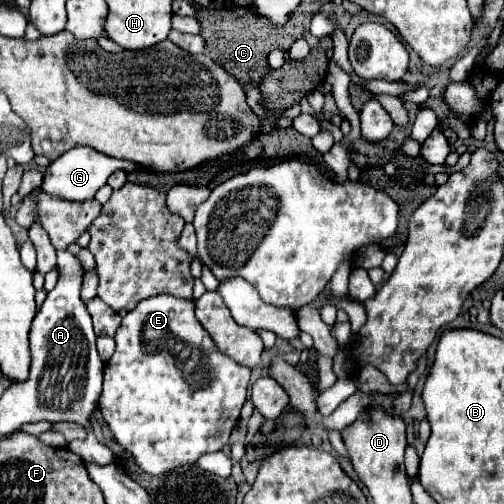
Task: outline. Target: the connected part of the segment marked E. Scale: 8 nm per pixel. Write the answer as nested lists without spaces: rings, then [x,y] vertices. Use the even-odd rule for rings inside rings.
[[[159,294],[159,296],[151,296],[139,302],[137,308],[131,310],[123,318],[119,330],[115,332],[115,342],[117,342],[115,354],[105,364],[105,380],[103,380],[103,392],[99,398],[99,410],[109,430],[113,432],[115,440],[135,458],[137,466],[143,472],[151,476],[161,476],[179,466],[195,464],[203,454],[217,452],[229,442],[229,436],[239,420],[243,402],[247,398],[251,370],[247,366],[237,364],[233,358],[217,350],[215,342],[209,338],[209,334],[205,334],[205,328],[195,318],[193,300],[181,300],[169,294]],[[171,338],[183,340],[183,344],[189,346],[189,350],[191,348],[201,350],[203,354],[201,362],[209,366],[207,384],[193,388],[187,382],[181,368],[183,364],[181,356],[175,356],[169,350]]]

